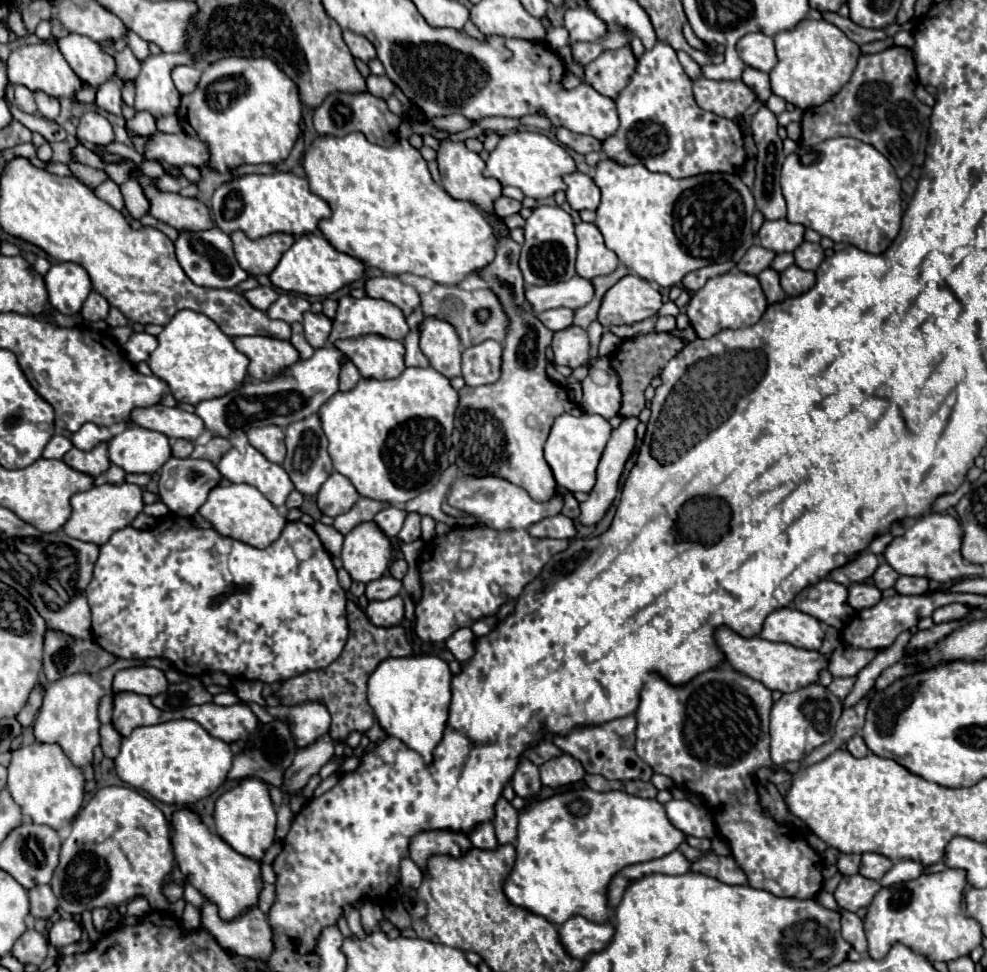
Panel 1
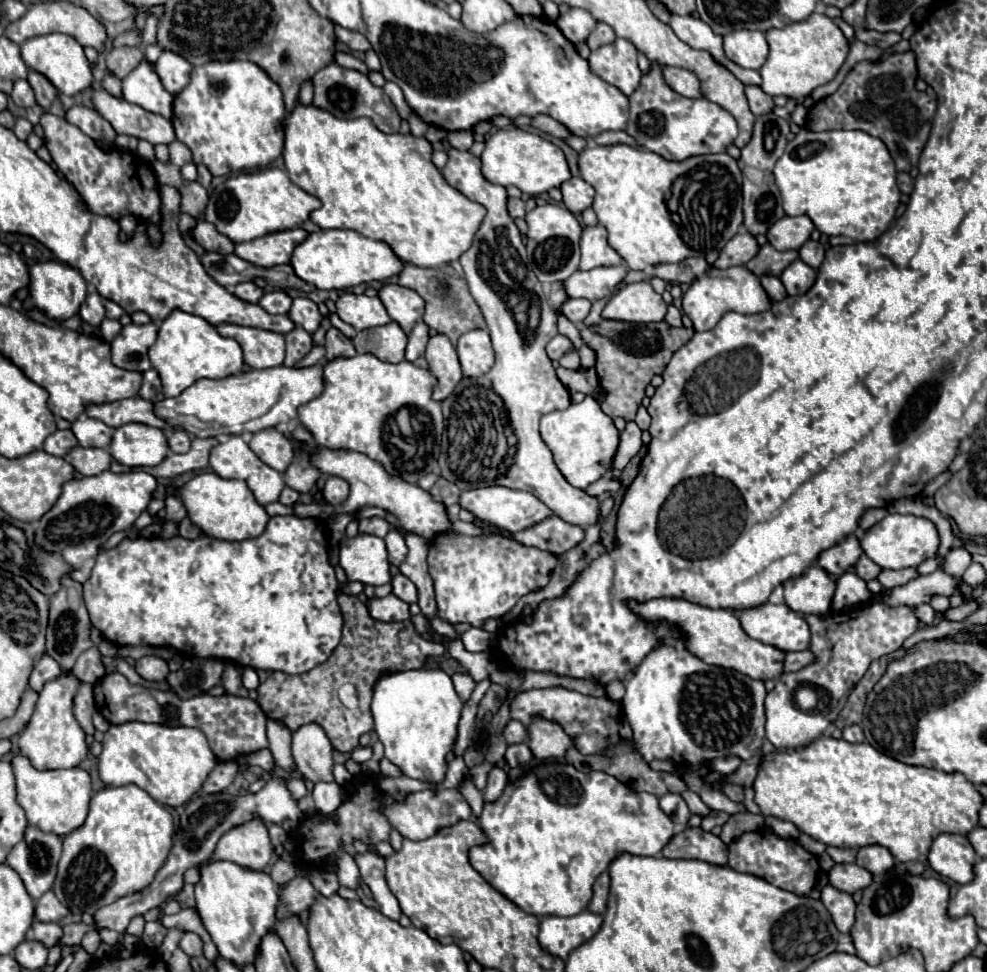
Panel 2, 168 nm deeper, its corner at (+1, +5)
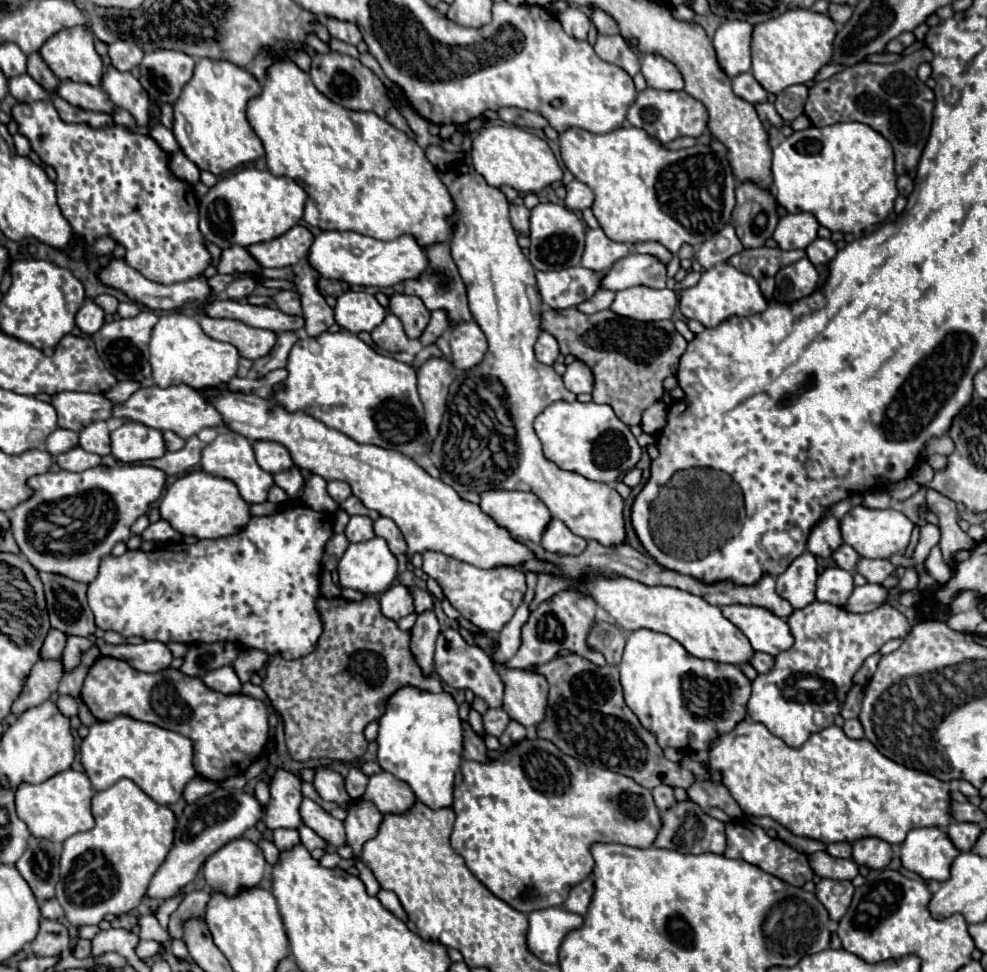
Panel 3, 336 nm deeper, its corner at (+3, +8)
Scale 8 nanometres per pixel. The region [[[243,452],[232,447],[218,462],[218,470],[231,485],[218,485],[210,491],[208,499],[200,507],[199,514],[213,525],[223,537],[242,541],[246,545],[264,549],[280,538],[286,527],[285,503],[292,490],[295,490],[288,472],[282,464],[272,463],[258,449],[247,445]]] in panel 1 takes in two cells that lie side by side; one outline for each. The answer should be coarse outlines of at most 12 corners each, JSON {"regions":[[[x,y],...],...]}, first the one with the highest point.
{"regions":[[[232,447],[218,470],[256,487],[278,510],[295,490],[282,464]],[[256,487],[212,489],[199,514],[223,537],[264,549],[287,522]]]}

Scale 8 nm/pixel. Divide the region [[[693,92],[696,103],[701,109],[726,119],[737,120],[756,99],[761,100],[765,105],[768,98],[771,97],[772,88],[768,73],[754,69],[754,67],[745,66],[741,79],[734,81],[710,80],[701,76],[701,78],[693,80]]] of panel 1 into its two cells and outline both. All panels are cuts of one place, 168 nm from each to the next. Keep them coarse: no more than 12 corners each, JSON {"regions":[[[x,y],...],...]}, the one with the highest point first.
{"regions":[[[745,66],[741,81],[764,105],[772,94],[768,73]],[[741,79],[693,80],[696,103],[737,120],[756,101]]]}

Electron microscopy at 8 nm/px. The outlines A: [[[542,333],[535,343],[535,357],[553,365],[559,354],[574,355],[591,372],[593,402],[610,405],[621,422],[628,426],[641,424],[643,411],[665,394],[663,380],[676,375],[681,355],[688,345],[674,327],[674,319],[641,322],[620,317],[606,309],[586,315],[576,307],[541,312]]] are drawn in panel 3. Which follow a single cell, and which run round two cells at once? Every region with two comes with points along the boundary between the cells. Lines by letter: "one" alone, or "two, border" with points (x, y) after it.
A: two, border (542, 330), (546, 330), (557, 341), (560, 352)

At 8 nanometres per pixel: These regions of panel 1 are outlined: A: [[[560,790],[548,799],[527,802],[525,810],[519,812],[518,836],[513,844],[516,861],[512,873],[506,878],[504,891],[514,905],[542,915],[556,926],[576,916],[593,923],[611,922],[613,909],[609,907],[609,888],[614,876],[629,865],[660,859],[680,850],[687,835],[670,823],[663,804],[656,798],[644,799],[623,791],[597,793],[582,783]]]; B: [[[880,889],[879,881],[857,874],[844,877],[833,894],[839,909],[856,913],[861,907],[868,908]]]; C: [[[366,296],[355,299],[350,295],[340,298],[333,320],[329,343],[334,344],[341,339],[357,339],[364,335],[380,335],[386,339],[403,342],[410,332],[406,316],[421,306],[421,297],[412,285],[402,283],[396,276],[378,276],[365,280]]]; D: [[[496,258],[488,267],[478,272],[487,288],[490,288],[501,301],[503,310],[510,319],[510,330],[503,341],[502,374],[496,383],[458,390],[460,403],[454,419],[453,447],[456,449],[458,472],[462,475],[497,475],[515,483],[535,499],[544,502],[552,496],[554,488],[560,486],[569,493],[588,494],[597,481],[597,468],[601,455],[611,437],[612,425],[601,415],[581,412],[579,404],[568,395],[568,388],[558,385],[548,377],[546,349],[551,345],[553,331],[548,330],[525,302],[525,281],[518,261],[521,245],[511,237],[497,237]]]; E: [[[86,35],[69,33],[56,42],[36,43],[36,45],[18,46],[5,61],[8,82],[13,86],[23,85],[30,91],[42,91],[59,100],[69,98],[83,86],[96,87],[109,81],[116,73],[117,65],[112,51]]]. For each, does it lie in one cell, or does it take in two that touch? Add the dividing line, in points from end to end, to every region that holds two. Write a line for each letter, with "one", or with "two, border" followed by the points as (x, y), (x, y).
A: one
B: one
C: two, border (366, 296), (383, 298), (392, 302), (405, 316)
D: two, border (581, 413), (561, 414), (554, 421), (543, 444), (543, 458), (557, 485)
E: two, border (56, 42), (60, 54), (84, 84)

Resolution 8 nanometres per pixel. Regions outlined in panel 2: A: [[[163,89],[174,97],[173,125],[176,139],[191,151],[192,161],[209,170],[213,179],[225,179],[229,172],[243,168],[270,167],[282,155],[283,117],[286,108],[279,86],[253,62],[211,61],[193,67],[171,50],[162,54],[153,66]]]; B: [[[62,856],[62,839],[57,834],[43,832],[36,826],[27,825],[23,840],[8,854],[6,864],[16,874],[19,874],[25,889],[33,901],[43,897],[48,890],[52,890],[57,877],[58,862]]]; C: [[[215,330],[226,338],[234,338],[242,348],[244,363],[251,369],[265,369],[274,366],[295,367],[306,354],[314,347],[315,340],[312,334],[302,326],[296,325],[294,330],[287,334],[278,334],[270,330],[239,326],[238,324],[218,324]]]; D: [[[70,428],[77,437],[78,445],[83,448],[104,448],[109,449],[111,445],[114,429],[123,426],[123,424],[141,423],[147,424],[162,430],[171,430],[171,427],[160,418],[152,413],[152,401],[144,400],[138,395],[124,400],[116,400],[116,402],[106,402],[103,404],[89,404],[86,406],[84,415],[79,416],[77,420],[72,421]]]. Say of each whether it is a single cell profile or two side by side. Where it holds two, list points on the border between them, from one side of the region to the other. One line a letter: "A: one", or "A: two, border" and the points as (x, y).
A: two, border (193, 67), (190, 70), (189, 81), (173, 96)
B: one
C: two, border (284, 335), (285, 354), (282, 361), (283, 364)
D: two, border (84, 415), (103, 421), (114, 428)

